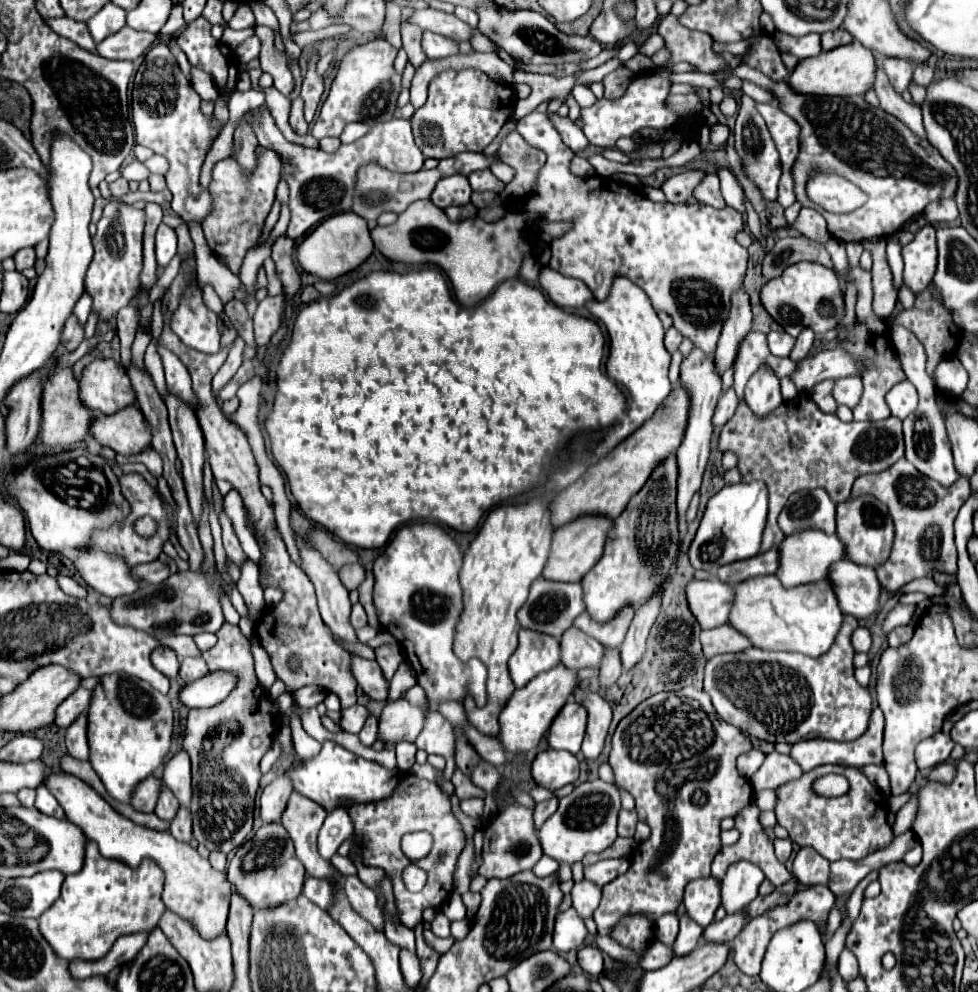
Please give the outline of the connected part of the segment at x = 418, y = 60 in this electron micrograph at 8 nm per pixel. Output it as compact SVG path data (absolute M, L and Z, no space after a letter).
M402 6L402 20L406 20L406 24L402 24L402 46L408 52L408 58L412 60L412 64L420 66L426 60L420 46L422 30L416 24L410 24L410 12L414 12L414 8Z

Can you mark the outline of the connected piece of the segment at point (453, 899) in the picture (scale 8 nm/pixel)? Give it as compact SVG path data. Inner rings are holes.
M452 892L452 894L450 894L450 898L446 900L446 904L444 904L442 910L444 910L444 914L448 916L450 922L454 922L454 920L462 920L462 918L466 916L466 908L464 908L462 898L460 898L458 892Z

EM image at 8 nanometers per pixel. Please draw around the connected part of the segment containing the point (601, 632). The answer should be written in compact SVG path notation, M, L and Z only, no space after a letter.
M626 604L626 608L622 612L618 612L618 616L614 616L614 620L610 620L606 624L598 624L596 620L590 620L588 612L582 612L574 620L574 626L580 628L582 632L586 632L588 636L596 638L604 646L620 648L620 644L626 636L626 630L632 622L632 616L634 616L634 608L630 608L630 604Z

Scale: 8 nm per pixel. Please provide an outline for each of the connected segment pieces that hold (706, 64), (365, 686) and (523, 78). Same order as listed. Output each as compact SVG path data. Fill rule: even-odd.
M674 14L660 20L658 32L664 36L666 46L672 48L672 64L690 62L698 68L698 72L722 76L724 60L712 50L710 34L690 28L686 30L686 26L682 26Z
M354 656L352 658L352 674L362 686L362 690L376 702L388 700L388 682L382 676L382 668L378 668L378 662L370 662L366 658Z
M514 72L512 74L512 82L516 84L528 84L532 88L532 94L524 100L518 100L516 102L516 108L514 108L514 116L522 118L530 112L534 112L534 108L538 104L542 104L544 100L554 100L554 98L560 98L564 100L564 96L572 90L574 86L574 78L572 76L566 76L566 78L554 78L554 76L542 76L542 74L526 74L526 72Z

